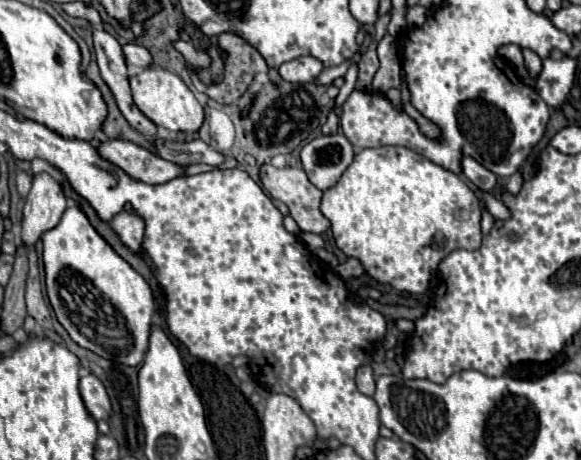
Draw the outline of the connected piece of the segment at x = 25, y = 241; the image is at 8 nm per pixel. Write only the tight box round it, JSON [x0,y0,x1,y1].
[19,173,67,247]

